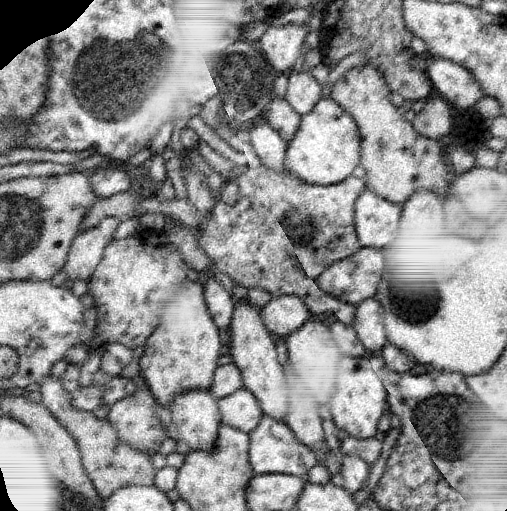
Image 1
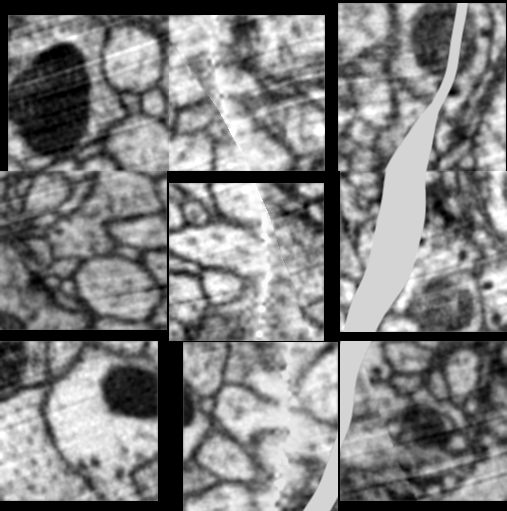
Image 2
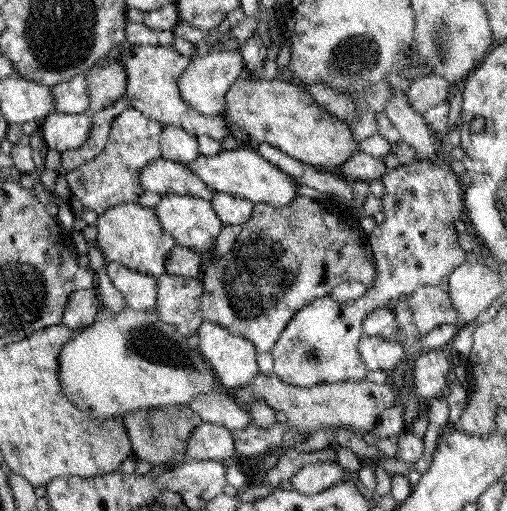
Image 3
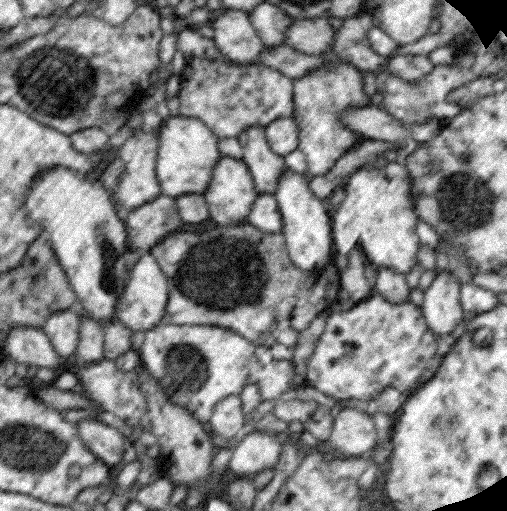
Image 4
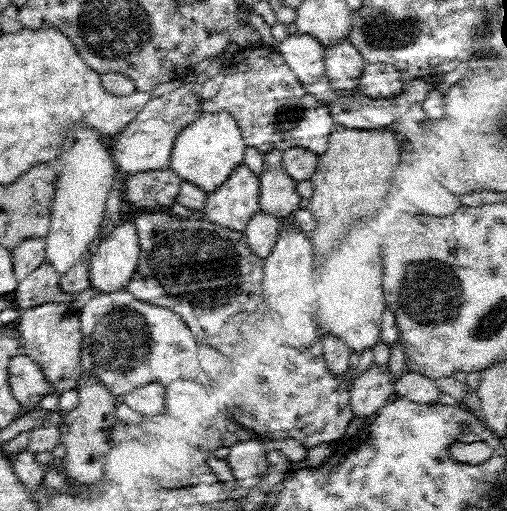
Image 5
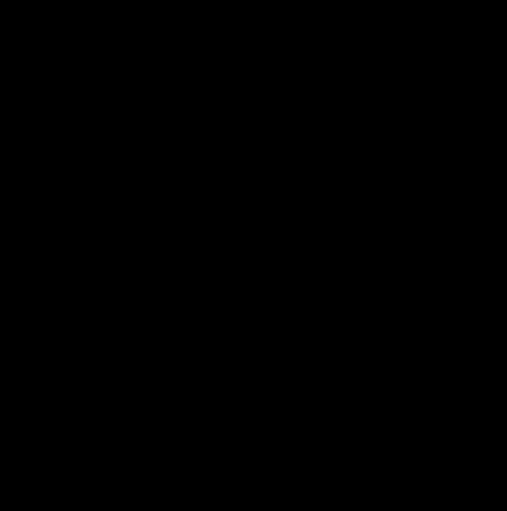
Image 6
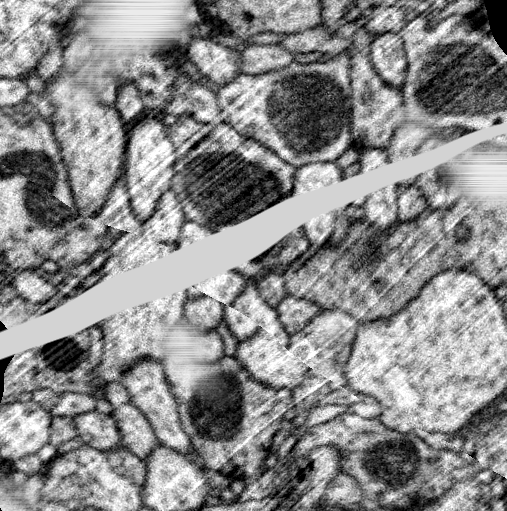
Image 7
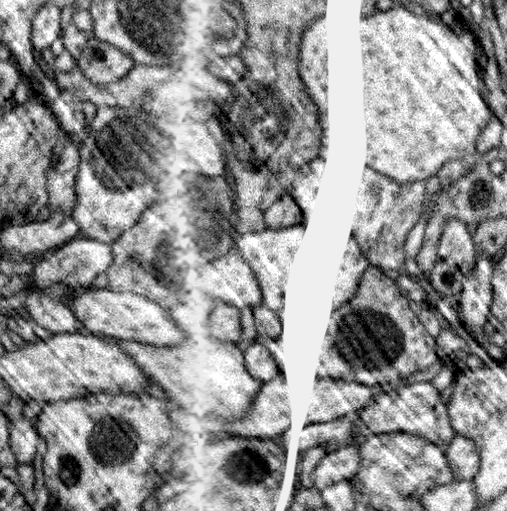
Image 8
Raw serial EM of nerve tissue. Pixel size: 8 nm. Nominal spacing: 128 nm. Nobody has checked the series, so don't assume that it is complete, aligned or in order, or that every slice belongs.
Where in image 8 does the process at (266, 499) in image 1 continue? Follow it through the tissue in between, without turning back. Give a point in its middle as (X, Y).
(337, 465)

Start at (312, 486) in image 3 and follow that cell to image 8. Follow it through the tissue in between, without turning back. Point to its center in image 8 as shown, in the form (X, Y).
(102, 63)

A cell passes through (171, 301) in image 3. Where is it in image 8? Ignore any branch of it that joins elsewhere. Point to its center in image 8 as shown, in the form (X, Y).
(283, 213)

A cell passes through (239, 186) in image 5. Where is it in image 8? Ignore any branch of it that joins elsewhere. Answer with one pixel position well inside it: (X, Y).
(229, 279)

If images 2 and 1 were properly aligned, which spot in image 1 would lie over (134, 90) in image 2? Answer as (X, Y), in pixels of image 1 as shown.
(157, 496)

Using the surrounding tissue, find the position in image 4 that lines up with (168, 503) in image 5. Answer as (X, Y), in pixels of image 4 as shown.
(304, 503)

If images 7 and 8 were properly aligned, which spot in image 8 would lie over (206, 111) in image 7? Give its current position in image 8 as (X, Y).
(108, 250)

